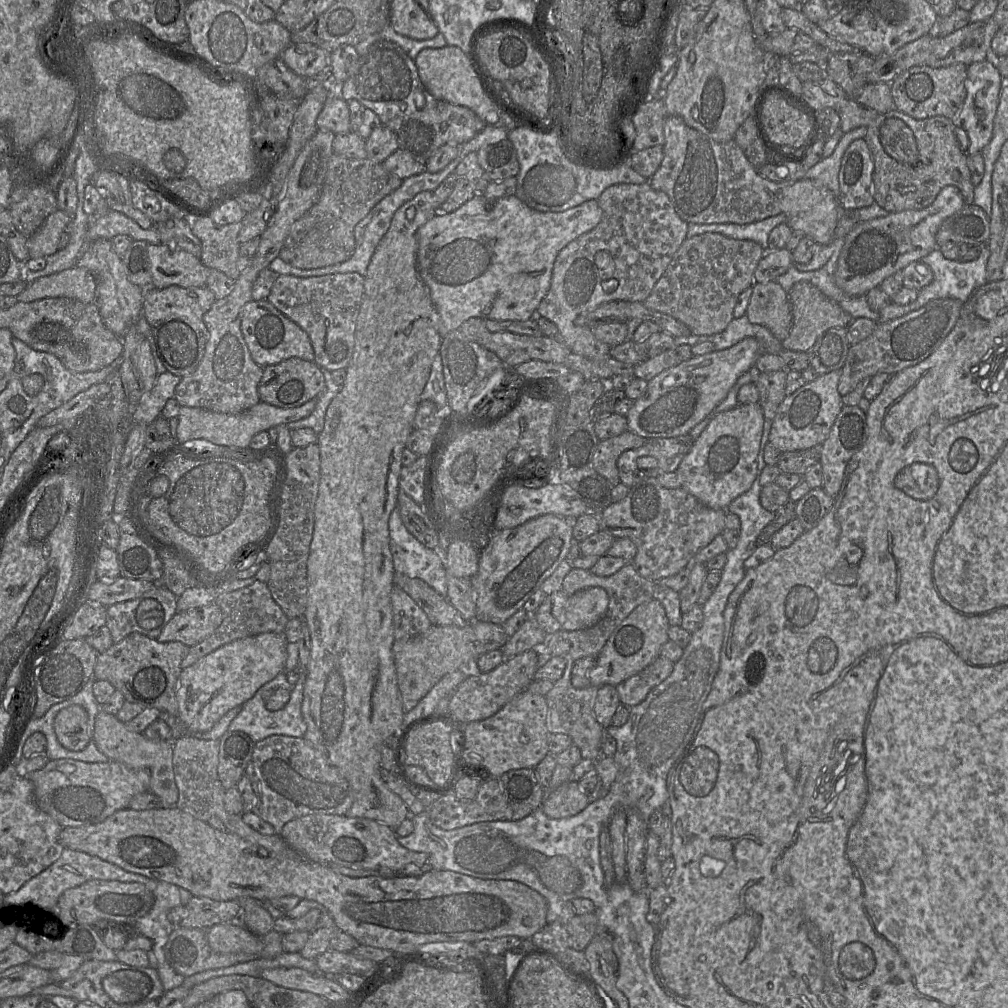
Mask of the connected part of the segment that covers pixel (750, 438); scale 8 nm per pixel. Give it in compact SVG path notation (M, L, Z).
M759 402L738 404L717 414L675 471L681 479L681 487L702 504L726 510L735 498L751 488L756 478L763 424L764 414Z

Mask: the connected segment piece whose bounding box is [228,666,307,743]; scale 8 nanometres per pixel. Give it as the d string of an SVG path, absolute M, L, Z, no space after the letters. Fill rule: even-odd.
M297 666L297 672L299 674L299 680L294 687L288 682L286 672L280 672L273 680L264 684L252 698L242 705L239 714L231 721L228 731L243 731L249 735L254 743L271 735L304 737L307 731L307 724L302 715L302 701L304 699L304 685L307 674L306 671L299 669L299 666ZM278 688L291 691L290 699L283 708L277 711L270 711L266 708L262 694L266 690Z

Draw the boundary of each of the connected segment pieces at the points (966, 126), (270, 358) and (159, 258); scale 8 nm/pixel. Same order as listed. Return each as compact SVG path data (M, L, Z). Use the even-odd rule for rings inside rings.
M993 57L974 62L967 67L966 98L960 111L951 120L956 127L961 127L967 133L969 146L966 153L968 155L981 153L992 138L994 117L1004 80Z
M267 299L251 300L242 307L241 331L252 359L262 368L292 357L314 361L314 350L309 335Z
M149 244L147 254L153 287L163 289L171 285L185 288L206 286L209 268L194 255L171 249L165 244Z

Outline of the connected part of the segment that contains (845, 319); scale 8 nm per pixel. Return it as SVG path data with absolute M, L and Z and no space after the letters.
M797 282L788 294L792 310L792 327L789 336L782 341L782 347L785 349L807 352L827 330L848 327L854 320L837 302L809 282Z

